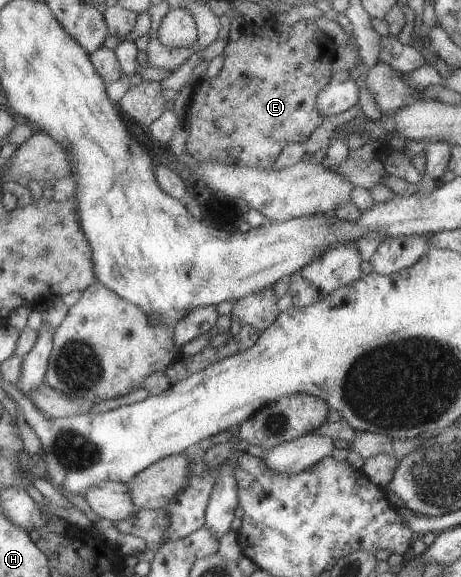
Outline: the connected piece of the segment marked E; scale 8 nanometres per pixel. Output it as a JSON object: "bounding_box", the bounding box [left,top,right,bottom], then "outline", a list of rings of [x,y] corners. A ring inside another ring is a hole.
{"bounding_box":[184,18,336,169],"outline":[[[274,18],[266,19],[266,27],[259,27],[266,35],[260,29],[254,29],[254,33],[244,30],[236,41],[228,41],[221,53],[223,64],[218,75],[204,78],[196,89],[192,89],[184,119],[188,122],[185,148],[197,163],[220,161],[226,165],[270,169],[288,143],[304,143],[324,121],[314,103],[319,91],[333,81],[330,71],[336,48],[334,42],[312,20],[302,19],[290,26],[274,25],[272,29],[270,23],[274,23]],[[220,117],[232,119],[230,135],[216,127],[216,119]]]}

